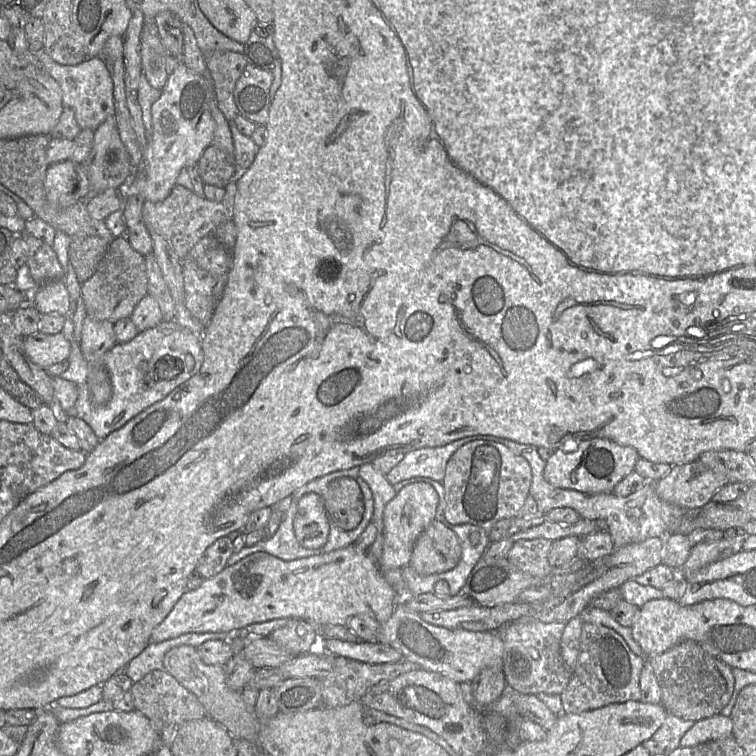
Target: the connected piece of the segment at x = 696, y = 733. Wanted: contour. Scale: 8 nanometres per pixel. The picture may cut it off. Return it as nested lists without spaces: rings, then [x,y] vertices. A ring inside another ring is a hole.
[[[721,714],[701,719],[684,734],[680,740],[681,747],[693,747],[708,741],[732,736],[732,719]]]

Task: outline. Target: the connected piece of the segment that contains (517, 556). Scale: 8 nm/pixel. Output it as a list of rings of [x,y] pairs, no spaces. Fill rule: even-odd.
[[[544,538],[518,540],[507,554],[507,560],[521,572],[533,577],[547,577],[553,570],[548,562],[552,541]]]

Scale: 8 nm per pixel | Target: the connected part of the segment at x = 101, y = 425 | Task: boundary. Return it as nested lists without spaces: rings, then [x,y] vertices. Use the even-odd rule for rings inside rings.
[[[69,313],[65,316],[61,333],[70,342],[71,351],[67,359],[69,366],[59,377],[73,382],[78,390],[78,398],[72,413],[83,419],[100,440],[123,427],[145,409],[166,398],[170,392],[198,373],[204,361],[201,336],[180,326],[175,320],[162,321],[154,328],[139,332],[129,342],[116,343],[104,354],[104,365],[112,385],[112,396],[107,404],[96,406],[90,400],[87,384],[88,365],[82,355],[80,342],[74,339],[73,321]],[[164,356],[171,356],[182,362],[175,378],[166,380],[158,378],[155,366],[159,360],[162,360],[163,364]],[[142,361],[148,364],[147,374],[143,374],[139,369]]]

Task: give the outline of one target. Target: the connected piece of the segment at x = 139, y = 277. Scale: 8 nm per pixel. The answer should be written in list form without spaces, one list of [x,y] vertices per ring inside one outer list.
[[[126,236],[114,238],[108,245],[95,273],[81,284],[81,296],[84,300],[87,316],[96,320],[115,324],[118,320],[129,318],[139,301],[148,294],[148,278],[145,257],[132,248]]]

